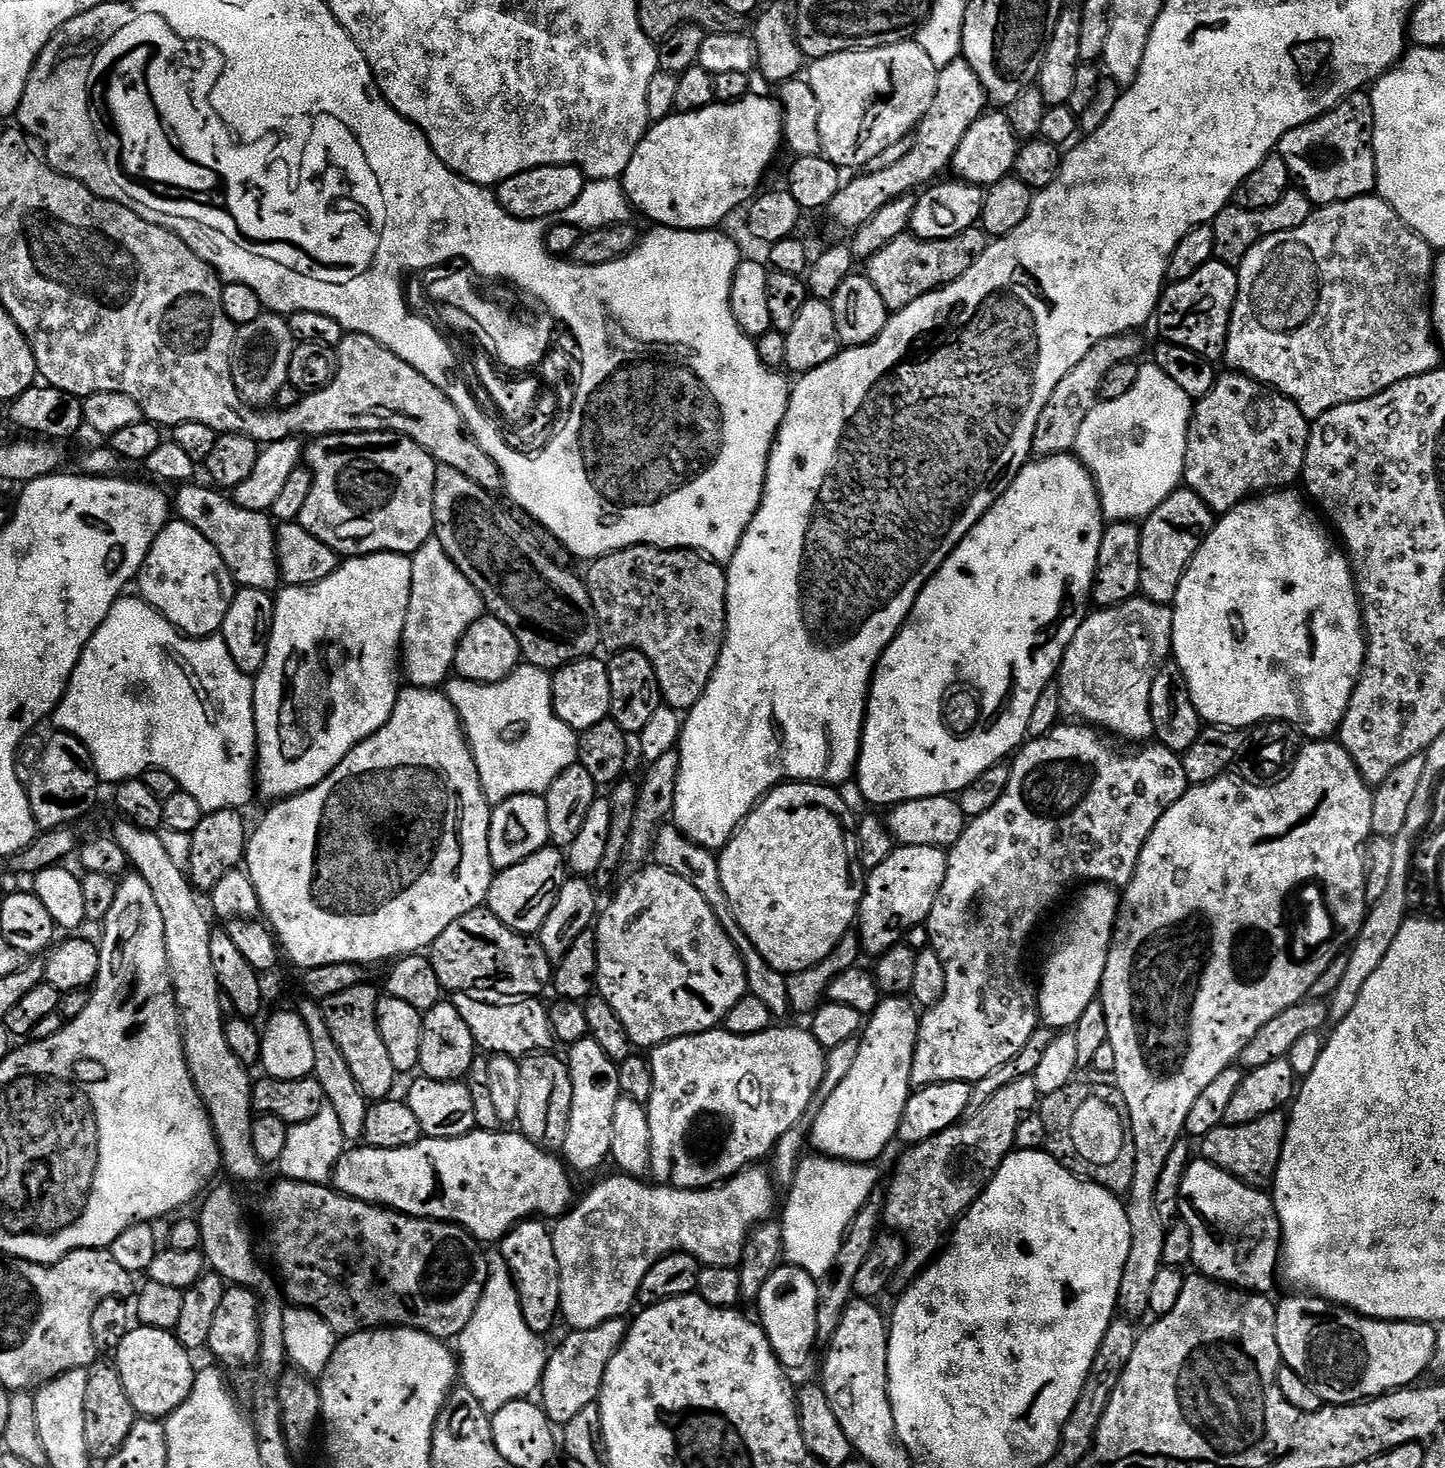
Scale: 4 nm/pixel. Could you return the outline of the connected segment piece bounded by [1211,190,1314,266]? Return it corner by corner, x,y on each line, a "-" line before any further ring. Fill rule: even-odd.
1289,190
1282,194
1282,198
1278,198
1274,206
1266,206
1266,210
1226,207
1212,219
1211,223
1214,232
1214,257
1224,264
1239,266
1255,244
1274,234
1286,234
1286,230
1298,230
1298,226
1302,226
1312,217
1313,211
1312,200
1299,190

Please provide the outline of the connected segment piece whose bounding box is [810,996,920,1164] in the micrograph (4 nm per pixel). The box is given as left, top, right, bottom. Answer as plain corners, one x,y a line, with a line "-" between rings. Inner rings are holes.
881,999
862,1029
858,1058
850,1074
838,1082
838,1090
826,1098
822,1110
811,1121
810,1144
819,1155
853,1164
876,1162
888,1143
897,1139
900,1119
914,1088
912,1067
919,1029
920,1016
911,999

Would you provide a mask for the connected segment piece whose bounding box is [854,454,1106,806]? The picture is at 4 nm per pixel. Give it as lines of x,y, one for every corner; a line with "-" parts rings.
1072,454
1042,456
1029,459
1007,490
996,499
989,512
966,533
962,542
958,542
958,546
942,562
935,576
924,584
912,612
900,628
900,633
880,655
876,671
872,673
868,707
864,713
864,730
860,733
860,759
854,773
854,779
869,805
895,806
914,798
958,794
966,786
970,786
970,782
974,782
978,774
986,774
986,770
990,770
995,764
1007,761
1025,743
1034,705
1042,695
1042,690
1046,690
1046,686
1057,679
1064,651
1070,646
1078,626
1089,615
1092,583
1096,577
1098,550
1102,546
1105,527
1104,511
1100,508
1100,492
1092,481
1088,467

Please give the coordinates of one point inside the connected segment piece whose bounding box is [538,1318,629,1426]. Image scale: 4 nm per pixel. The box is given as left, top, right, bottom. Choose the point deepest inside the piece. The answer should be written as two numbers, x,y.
573,1377

